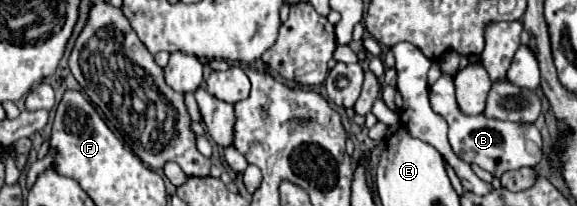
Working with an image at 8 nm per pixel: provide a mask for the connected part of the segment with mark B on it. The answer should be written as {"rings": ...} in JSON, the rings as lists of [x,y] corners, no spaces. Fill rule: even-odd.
{"rings":[[[441,75],[429,87],[429,99],[435,113],[445,117],[449,125],[449,143],[453,151],[465,161],[475,163],[481,169],[489,171],[493,177],[501,177],[505,171],[519,169],[519,167],[535,167],[541,157],[541,133],[531,123],[513,123],[513,121],[499,121],[481,115],[465,115],[455,99],[455,83],[453,75]]]}

